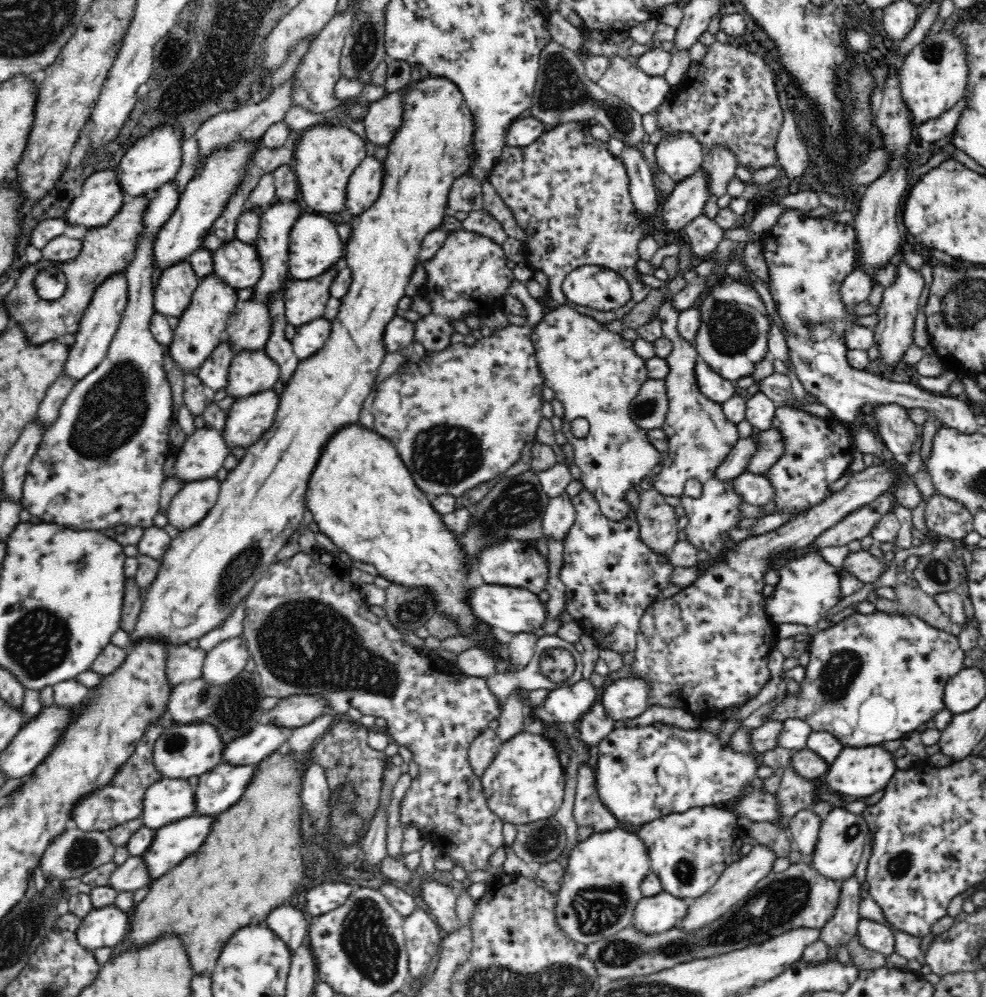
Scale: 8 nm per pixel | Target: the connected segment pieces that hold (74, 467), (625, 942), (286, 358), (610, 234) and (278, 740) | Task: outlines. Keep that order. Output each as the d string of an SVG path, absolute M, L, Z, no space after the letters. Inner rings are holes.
M168 182L166 186L160 187L155 193L152 193L152 202L148 206L143 218L143 224L146 225L146 234L144 234L144 240L138 244L138 248L131 265L127 266L125 277L126 283L128 283L128 303L126 310L120 321L118 330L109 344L106 358L82 380L74 383L70 394L66 396L62 406L59 410L58 418L54 424L51 424L47 430L42 434L42 441L40 442L38 451L34 454L34 458L30 461L28 466L28 474L23 484L23 495L21 498L21 504L26 509L30 516L36 516L41 522L64 525L69 529L74 530L97 530L101 531L104 528L115 527L118 524L126 525L128 527L140 527L142 530L146 530L153 525L154 516L159 512L159 500L161 494L161 488L164 484L164 462L168 456L168 446L170 440L170 424L172 424L172 389L170 389L170 383L166 378L166 371L164 366L165 359L165 347L161 345L150 330L151 318L156 313L154 309L154 295L152 294L152 248L155 242L156 234L165 226L165 222L171 217L171 214L177 210L179 204L179 193L174 182Z
M798 862L780 873L768 873L720 920L700 932L686 933L675 927L655 935L644 935L629 926L611 937L587 944L586 954L602 981L644 976L698 958L712 958L748 945L757 945L788 930L822 929L834 918L840 893L838 882L820 875L811 864Z
M280 291L278 296L274 296L274 302L270 304L270 338L268 338L264 353L278 364L278 380L283 384L292 378L298 363L301 361L293 351L291 340L286 338L285 326L288 326L285 312L285 294Z
M569 122L550 127L530 146L510 146L503 148L500 162L496 164L489 182L494 186L504 205L510 209L518 227L524 230L527 240L524 257L532 272L546 274L549 278L549 293L554 302L562 306L573 307L579 314L590 314L596 321L606 324L612 320L621 320L642 300L650 296L652 287L644 285L638 279L637 244L645 237L645 220L637 211L629 194L629 178L626 167L620 159L614 158L608 151L608 145L592 137L589 122ZM594 265L608 268L628 281L631 300L623 308L610 312L591 311L588 306L572 304L562 290L564 279L575 268Z
M258 724L246 736L223 744L220 763L232 766L256 766L272 751L279 749L284 742L284 735L278 726Z

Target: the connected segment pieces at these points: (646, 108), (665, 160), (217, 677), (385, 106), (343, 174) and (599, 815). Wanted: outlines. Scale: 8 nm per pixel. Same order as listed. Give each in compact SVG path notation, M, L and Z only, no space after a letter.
M615 54L597 82L600 88L624 100L640 115L646 116L670 95L670 86L663 76L648 76L628 55Z
M670 133L662 136L655 146L658 168L679 183L700 171L705 151L702 145L688 133Z
M244 636L224 640L208 652L202 663L201 679L213 686L225 686L237 679L248 657L249 648Z
M400 90L370 103L362 120L367 140L377 147L387 147L402 122Z
M344 124L315 126L300 136L295 146L292 167L300 184L302 200L316 212L344 211L348 178L366 158L364 140Z
M587 764L578 770L578 788L576 788L573 816L576 825L591 827L594 833L608 832L620 826L618 819L608 812L604 803L600 801L597 794L595 767Z

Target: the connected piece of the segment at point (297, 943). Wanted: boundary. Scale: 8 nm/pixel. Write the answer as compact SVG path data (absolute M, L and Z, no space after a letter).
M280 906L280 908L272 910L266 924L268 924L266 927L269 930L276 933L288 945L292 955L297 948L304 944L309 932L309 923L306 922L302 907Z

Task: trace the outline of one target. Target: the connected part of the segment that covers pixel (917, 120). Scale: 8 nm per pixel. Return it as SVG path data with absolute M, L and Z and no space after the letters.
M952 32L926 35L903 59L898 72L900 98L912 115L912 124L922 124L938 118L964 97L968 82L968 64L962 41Z

